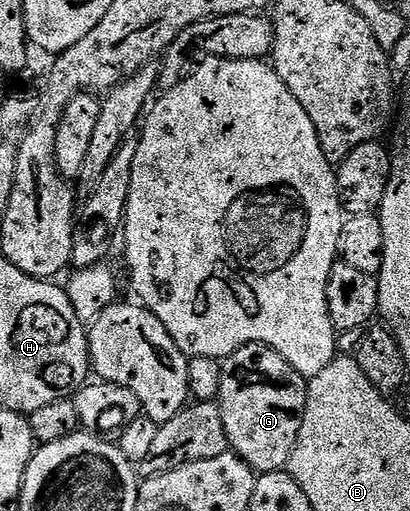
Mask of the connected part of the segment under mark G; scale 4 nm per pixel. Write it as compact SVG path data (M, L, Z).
M247 344L238 349L233 356L223 361L221 370L221 388L218 407L222 414L222 426L228 435L231 451L241 456L257 474L279 472L287 469L288 460L298 442L302 430L302 418L306 414L308 401L308 380L282 358L273 348L265 344Z

